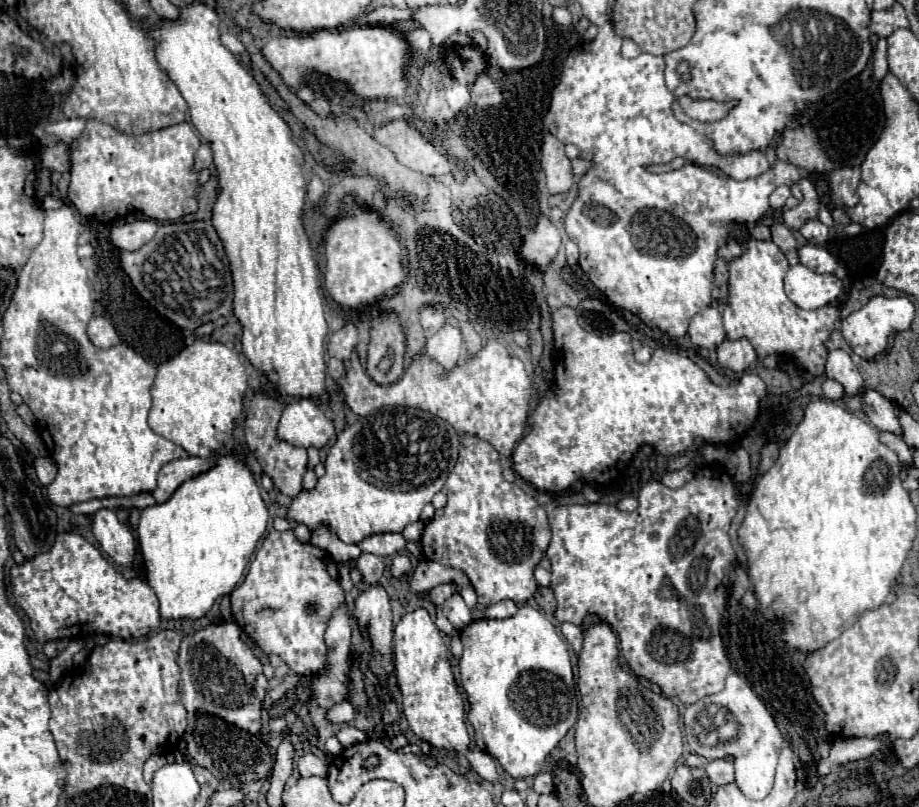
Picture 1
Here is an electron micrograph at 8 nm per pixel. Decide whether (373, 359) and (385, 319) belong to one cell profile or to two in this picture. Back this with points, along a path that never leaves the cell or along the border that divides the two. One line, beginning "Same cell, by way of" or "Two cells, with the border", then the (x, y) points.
Same cell, by way of (380, 339)

